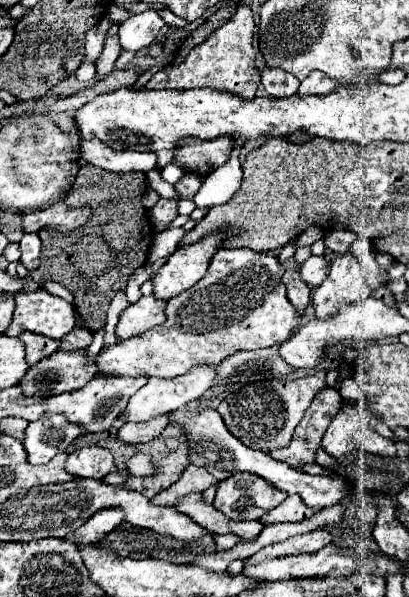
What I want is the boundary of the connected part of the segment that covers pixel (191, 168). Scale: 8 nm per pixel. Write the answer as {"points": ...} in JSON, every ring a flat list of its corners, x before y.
{"points":[[183,138,183,142,175,146,175,162,181,168,187,168,187,172,207,176,229,160,231,150,231,138,215,138,209,142,199,142,199,138]]}

